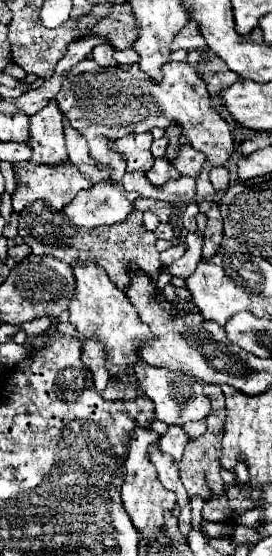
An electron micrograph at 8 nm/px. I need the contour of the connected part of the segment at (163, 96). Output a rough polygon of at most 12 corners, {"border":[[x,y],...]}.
{"border":[[94,60],[70,68],[56,102],[90,156],[122,180],[110,142],[180,126],[224,166],[228,124],[188,62],[160,82]]}

